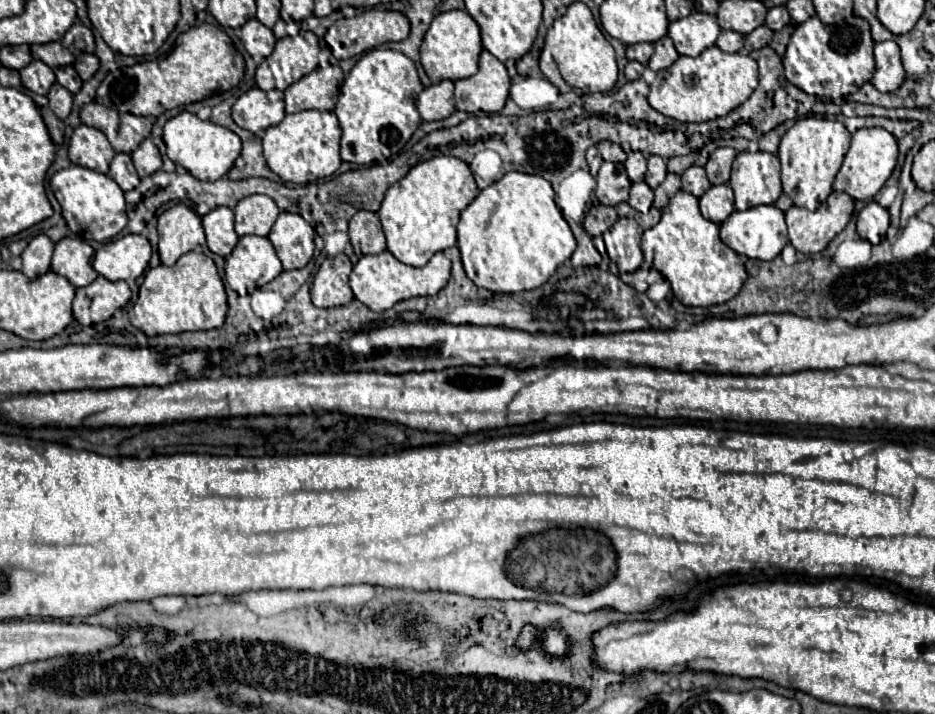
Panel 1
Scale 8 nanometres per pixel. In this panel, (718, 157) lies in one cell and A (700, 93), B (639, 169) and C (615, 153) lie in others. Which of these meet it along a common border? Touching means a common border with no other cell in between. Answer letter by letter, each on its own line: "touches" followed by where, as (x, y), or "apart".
A: apart
B: apart
C: apart

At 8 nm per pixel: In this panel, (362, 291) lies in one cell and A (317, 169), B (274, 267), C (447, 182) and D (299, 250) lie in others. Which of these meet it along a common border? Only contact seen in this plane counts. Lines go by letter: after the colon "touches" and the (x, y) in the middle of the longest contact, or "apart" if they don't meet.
A: apart
B: apart
C: touches (413, 265)
D: apart

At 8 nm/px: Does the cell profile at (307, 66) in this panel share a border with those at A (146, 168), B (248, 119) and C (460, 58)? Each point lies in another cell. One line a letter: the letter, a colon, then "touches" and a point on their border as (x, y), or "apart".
A: apart
B: touches (268, 90)
C: apart

